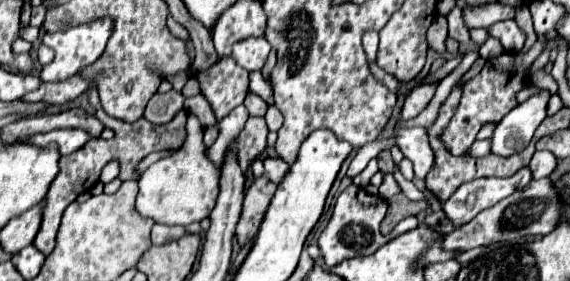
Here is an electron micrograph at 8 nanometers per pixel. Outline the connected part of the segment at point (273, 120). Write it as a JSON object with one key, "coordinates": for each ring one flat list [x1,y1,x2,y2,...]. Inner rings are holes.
{"coordinates":[[270,106,268,112,266,112,266,124,268,124,268,128,270,128,272,132,276,132,276,130,282,126,282,122,284,122,284,118,282,118,280,110,278,110,276,106]]}

